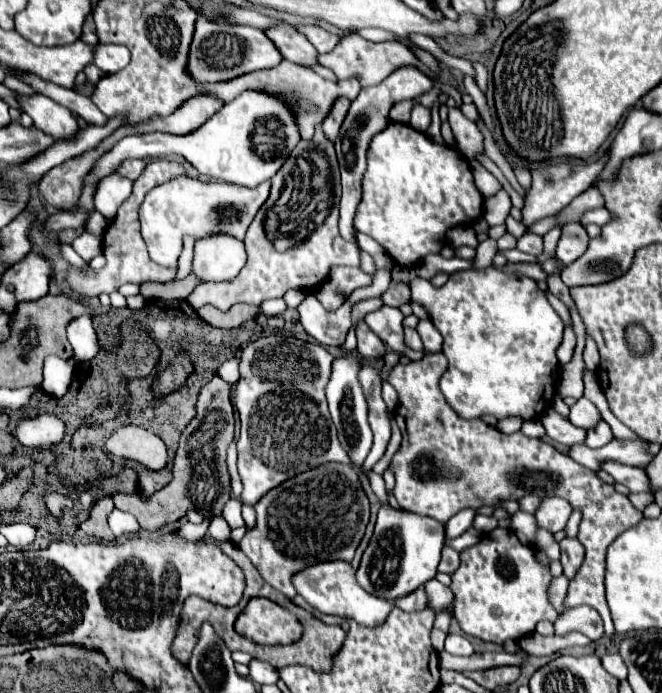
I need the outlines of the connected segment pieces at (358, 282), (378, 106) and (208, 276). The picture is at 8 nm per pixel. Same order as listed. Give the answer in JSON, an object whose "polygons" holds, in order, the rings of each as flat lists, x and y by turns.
{"polygons":[[[333,267,333,271,329,271,329,279,315,287,313,295,325,309,339,309,345,303,345,297,353,289,365,287,369,279,371,277,359,267]],[[405,65,405,67,399,67,397,71,393,71,379,85,363,87,361,93,357,95,357,99,351,103,349,113,347,113,341,129,339,129,339,137,335,141,339,169,341,169,341,185,343,185,341,219,339,219,339,231,341,231,343,239,353,241,353,233,355,233,353,215,357,211,357,203,361,201,361,179,363,179,363,173,365,173,365,155,367,155,367,149,369,149,373,135,381,133,389,125,389,109,397,101,405,101,405,99,413,99,417,95,423,95,431,87,433,87,433,81,421,69]],[[207,235,195,243,193,273,209,281,227,281,233,279,247,261,245,243,233,239,233,235]]]}

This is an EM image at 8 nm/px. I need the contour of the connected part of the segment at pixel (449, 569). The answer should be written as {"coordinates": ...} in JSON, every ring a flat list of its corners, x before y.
{"coordinates":[[443,547,443,559,441,559,441,563,439,563,439,571,441,573,453,573,455,569,459,567,459,553,455,551,455,549,451,549,451,547]]}

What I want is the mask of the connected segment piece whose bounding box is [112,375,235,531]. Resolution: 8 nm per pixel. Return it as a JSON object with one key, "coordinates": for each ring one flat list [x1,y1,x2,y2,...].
{"coordinates":[[215,375,199,393,197,401,197,415,187,425,181,435,177,457,175,457,175,471,173,481,153,495,141,495,139,492,132,494,117,493,112,496,114,505,121,511,131,511,145,531,157,531,167,523,179,521,189,509,199,507,205,515,213,511,221,515,223,505,229,501,231,493,231,479,227,473,227,447,233,439,235,429,235,415,231,405,231,387,219,375]]}

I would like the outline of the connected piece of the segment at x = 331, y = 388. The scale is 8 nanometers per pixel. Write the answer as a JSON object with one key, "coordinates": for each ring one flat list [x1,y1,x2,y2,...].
{"coordinates":[[343,353,343,357,339,357,333,363,333,373,331,379,327,383,327,403,329,403,329,411,331,411,331,419,337,427,337,435,339,435,339,443,341,447,347,451,347,455,351,457,351,463,355,469,359,469,371,449,373,443,373,433,371,427,367,423,367,403,365,403,365,395,361,391,361,385,357,381,357,373,361,369,361,361,357,357,357,353]]}

